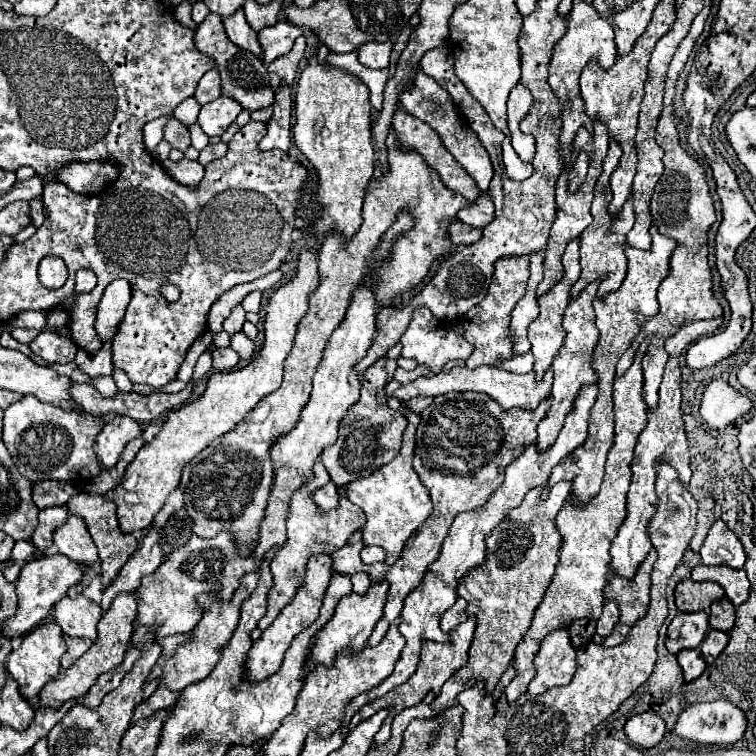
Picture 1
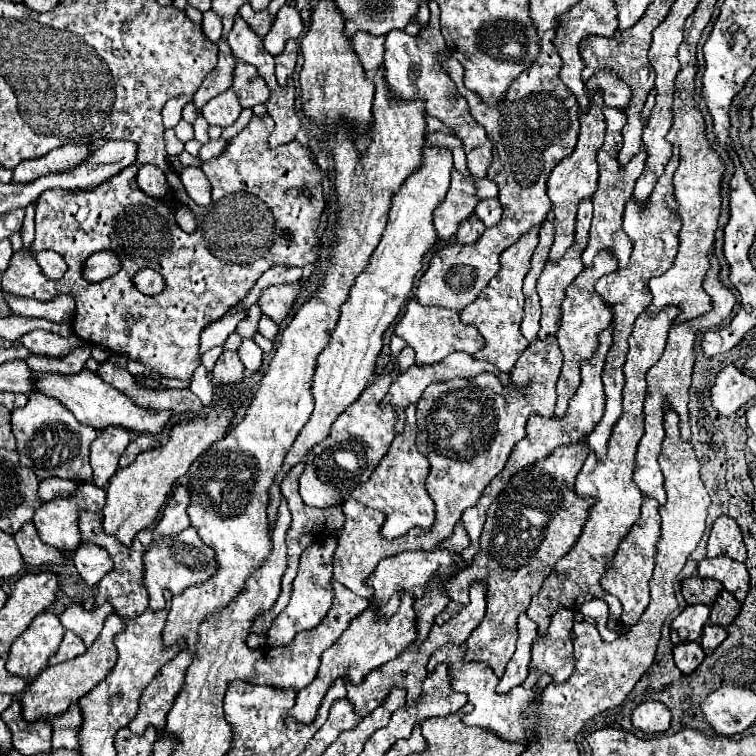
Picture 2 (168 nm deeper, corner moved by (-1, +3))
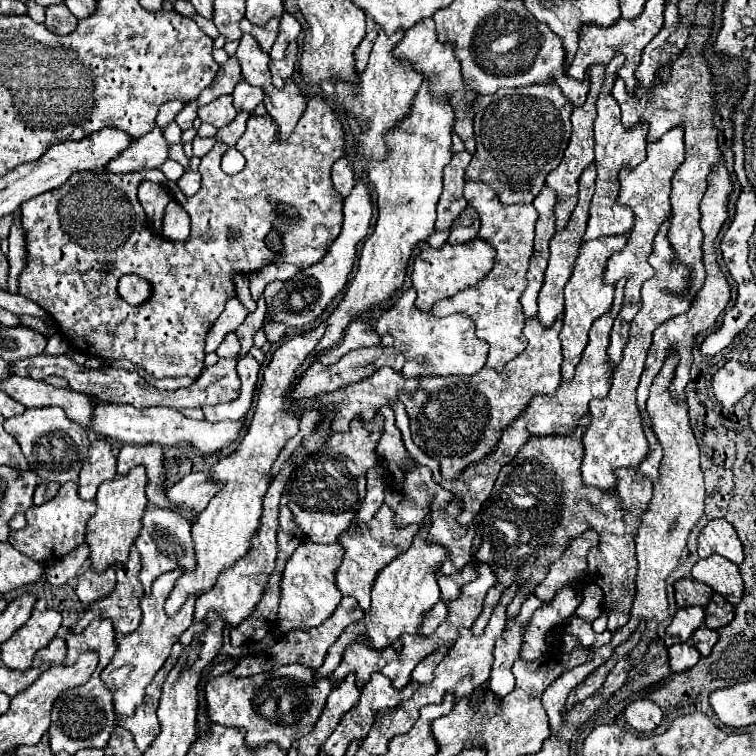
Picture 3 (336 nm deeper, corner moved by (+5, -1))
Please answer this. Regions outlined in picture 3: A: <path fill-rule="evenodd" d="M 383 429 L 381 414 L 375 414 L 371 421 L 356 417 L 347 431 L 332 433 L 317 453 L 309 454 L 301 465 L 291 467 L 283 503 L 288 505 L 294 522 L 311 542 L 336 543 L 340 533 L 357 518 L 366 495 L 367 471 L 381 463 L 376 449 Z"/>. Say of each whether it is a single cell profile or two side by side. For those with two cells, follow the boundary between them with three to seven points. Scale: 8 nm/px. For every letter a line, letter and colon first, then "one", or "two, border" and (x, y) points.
A: one

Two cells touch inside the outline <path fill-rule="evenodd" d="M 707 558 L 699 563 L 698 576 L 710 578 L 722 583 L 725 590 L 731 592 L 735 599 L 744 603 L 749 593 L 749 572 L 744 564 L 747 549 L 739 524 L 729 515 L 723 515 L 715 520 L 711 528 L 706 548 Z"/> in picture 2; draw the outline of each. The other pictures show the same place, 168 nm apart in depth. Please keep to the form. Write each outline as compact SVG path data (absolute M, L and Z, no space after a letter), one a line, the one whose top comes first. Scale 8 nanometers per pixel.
M729 515L715 520L706 548L707 558L724 555L739 562L745 562L747 549L739 524Z
M724 555L705 558L699 563L698 576L722 583L725 590L744 603L749 593L749 572L744 562L735 561Z

